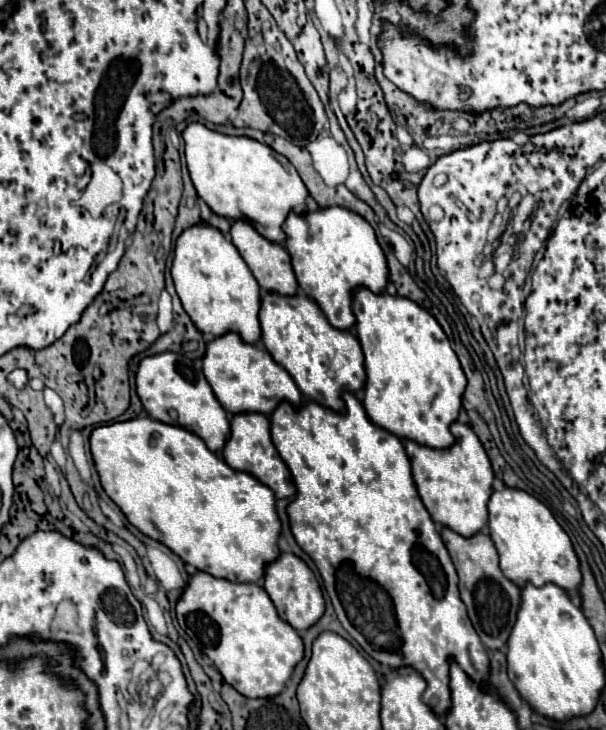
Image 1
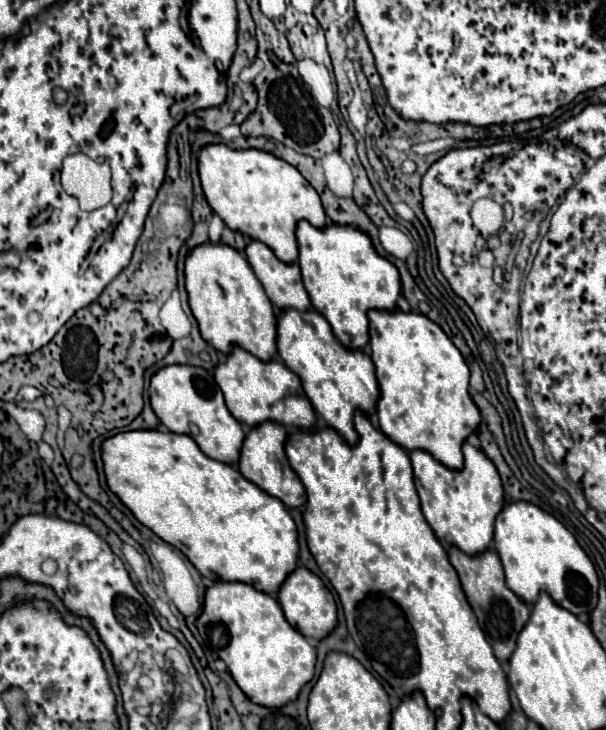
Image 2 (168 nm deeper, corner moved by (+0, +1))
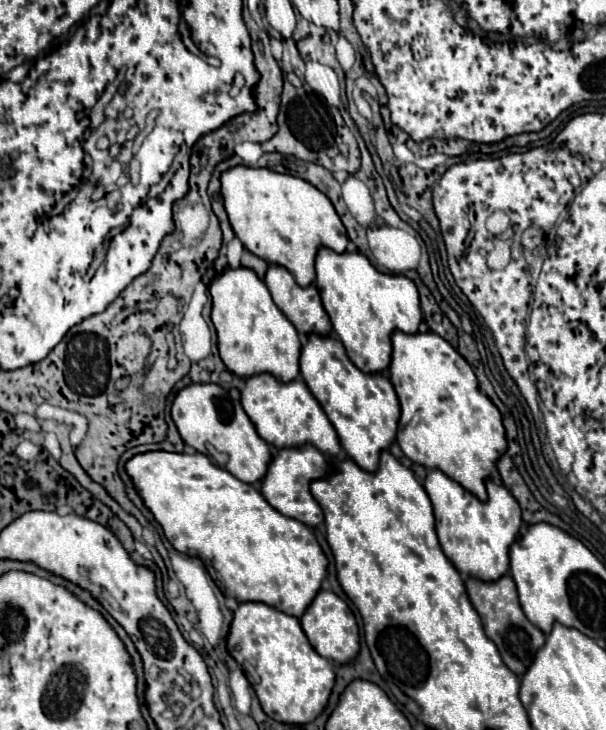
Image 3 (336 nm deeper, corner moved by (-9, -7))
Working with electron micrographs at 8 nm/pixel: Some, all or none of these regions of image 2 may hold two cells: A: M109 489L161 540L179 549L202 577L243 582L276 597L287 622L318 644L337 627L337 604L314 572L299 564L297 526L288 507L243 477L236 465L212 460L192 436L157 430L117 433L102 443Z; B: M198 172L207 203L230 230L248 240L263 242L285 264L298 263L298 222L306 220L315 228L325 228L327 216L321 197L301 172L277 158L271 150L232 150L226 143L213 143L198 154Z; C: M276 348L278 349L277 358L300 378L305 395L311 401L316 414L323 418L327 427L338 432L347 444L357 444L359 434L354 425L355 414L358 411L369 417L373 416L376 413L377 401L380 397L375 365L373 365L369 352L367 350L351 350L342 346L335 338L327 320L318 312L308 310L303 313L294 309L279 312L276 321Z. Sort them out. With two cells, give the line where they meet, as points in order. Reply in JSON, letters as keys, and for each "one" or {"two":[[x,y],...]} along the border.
{"A":{"two":[[300,565],[282,582],[276,596]]},"B":"one","C":"one"}

